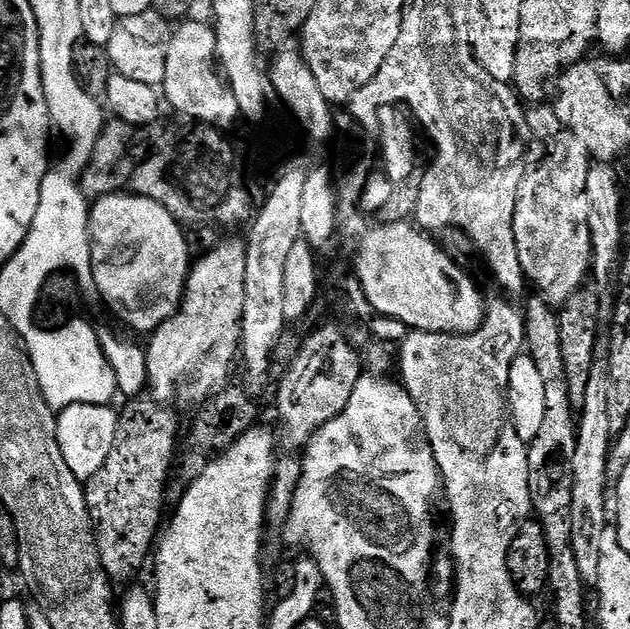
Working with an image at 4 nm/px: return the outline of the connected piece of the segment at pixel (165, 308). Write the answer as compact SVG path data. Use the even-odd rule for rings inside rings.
M110 192L98 197L89 211L92 248L93 278L102 299L115 307L115 312L135 332L150 334L165 323L179 310L183 300L183 290L187 286L187 273L193 263L193 255L187 249L184 229L169 214L161 203L151 198L125 192Z

